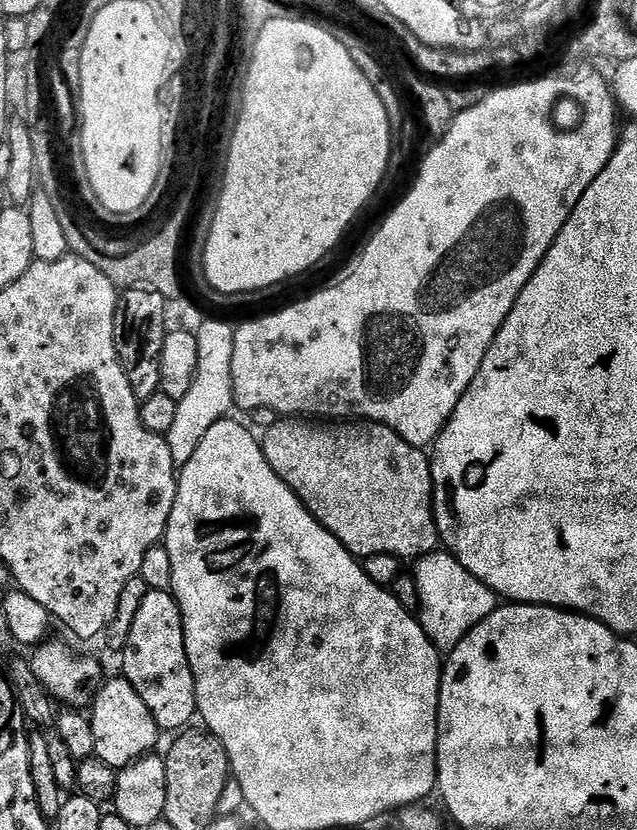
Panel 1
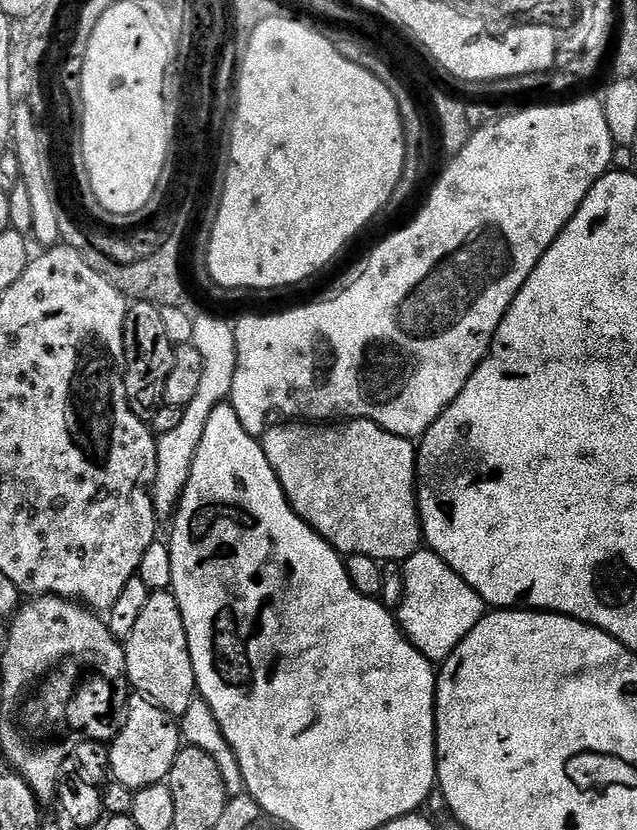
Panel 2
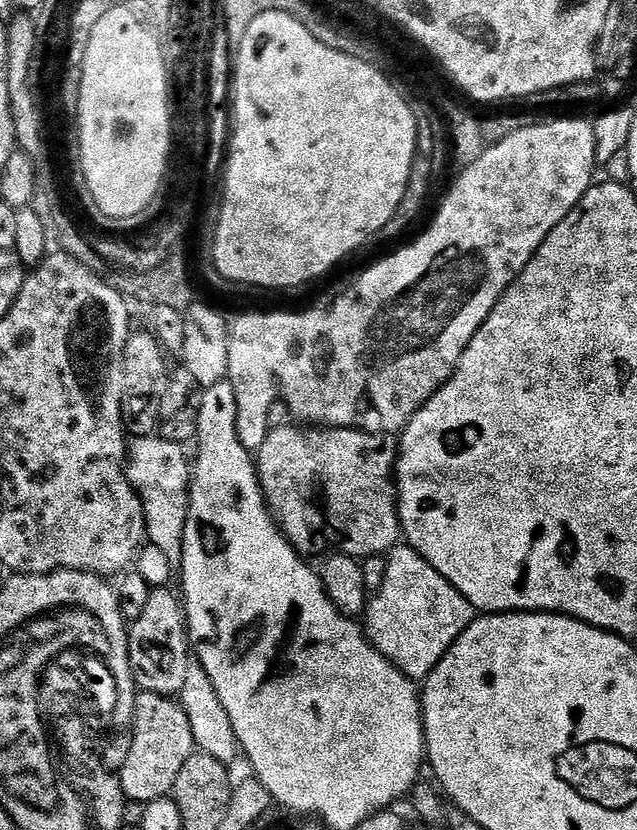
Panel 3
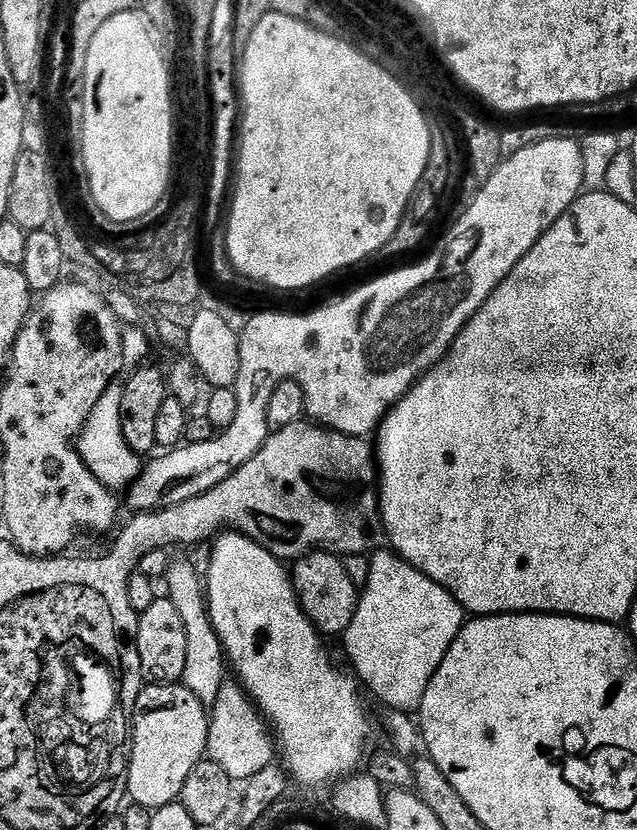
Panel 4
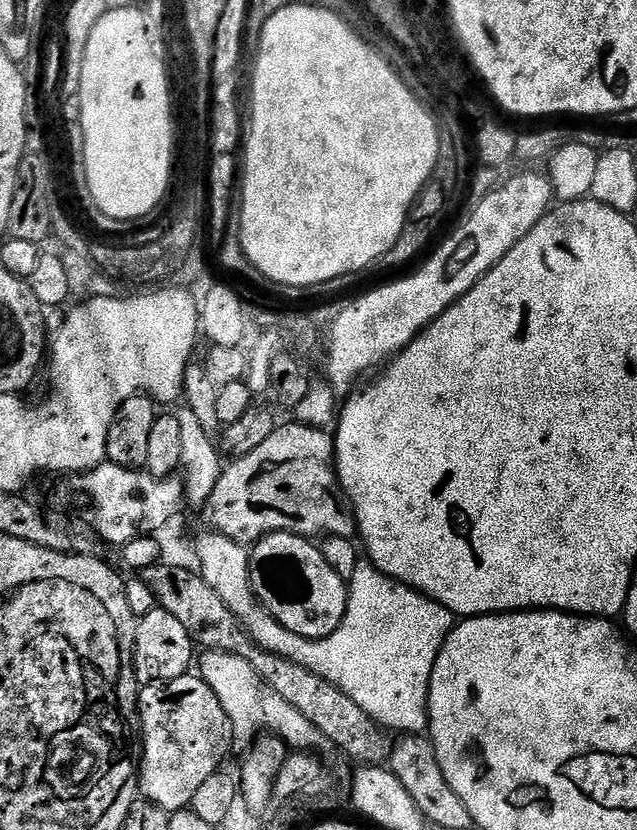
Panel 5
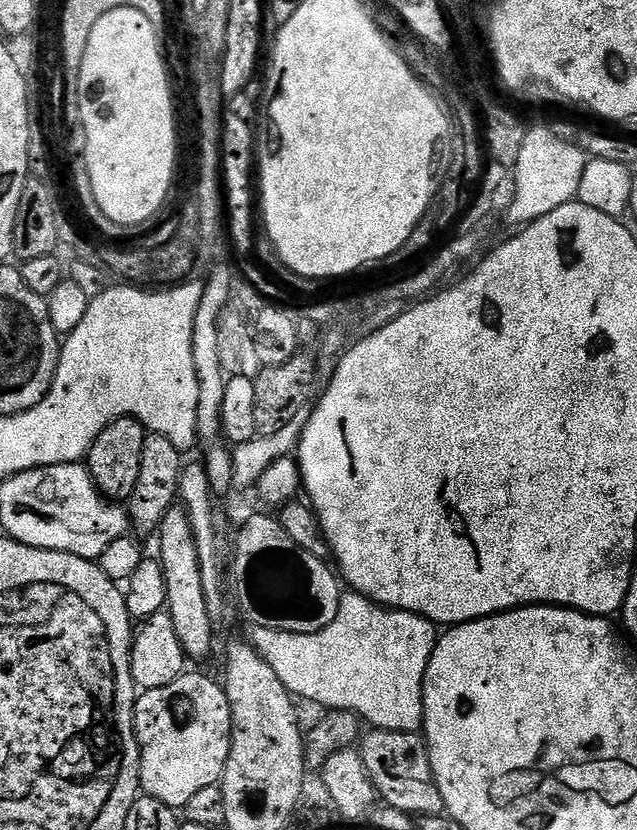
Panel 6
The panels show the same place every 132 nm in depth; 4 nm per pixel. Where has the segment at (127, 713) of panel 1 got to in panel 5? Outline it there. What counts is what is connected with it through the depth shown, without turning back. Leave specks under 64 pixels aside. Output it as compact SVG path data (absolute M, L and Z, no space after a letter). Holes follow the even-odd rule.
M196 674L174 678L169 684L141 687L138 692L138 732L144 735L144 753L138 756L139 795L169 814L185 811L191 805L198 786L202 786L210 774L221 771L224 751L230 745L230 729L222 702L214 698L214 690L210 690Z

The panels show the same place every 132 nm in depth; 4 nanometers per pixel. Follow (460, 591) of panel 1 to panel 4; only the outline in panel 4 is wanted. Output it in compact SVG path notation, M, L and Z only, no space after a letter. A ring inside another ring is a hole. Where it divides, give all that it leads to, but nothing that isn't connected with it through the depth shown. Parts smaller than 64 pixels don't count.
M384 546L379 550L371 553L372 565L370 566L370 582L366 582L366 586L360 592L360 601L356 607L354 618L350 622L350 626L342 634L344 640L344 648L348 651L348 660L351 671L357 680L365 689L368 688L381 700L385 705L385 709L396 709L400 712L409 714L415 713L420 707L422 698L426 694L426 686L430 686L430 678L434 678L434 674L438 670L438 666L442 666L442 658L446 658L446 650L450 650L450 646L454 642L454 638L458 638L458 634L464 628L466 623L466 613L464 607L442 586L438 586L438 582L434 582L426 574L422 574L422 570L418 570L414 566L410 566L410 562L406 562L397 552L392 551L391 547Z

